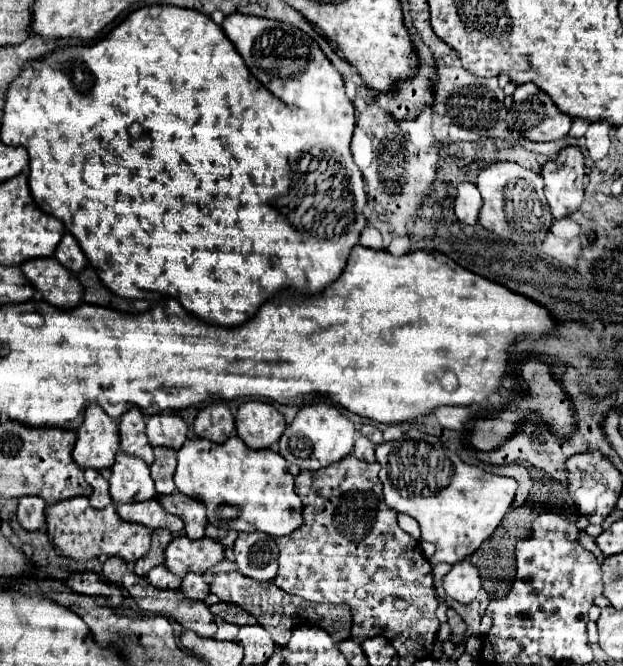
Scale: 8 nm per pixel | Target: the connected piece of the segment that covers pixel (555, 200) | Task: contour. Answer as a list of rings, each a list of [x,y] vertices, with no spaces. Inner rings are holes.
[[[565,147],[559,155],[543,165],[545,197],[555,219],[567,217],[579,209],[585,189],[583,153],[577,147]]]

